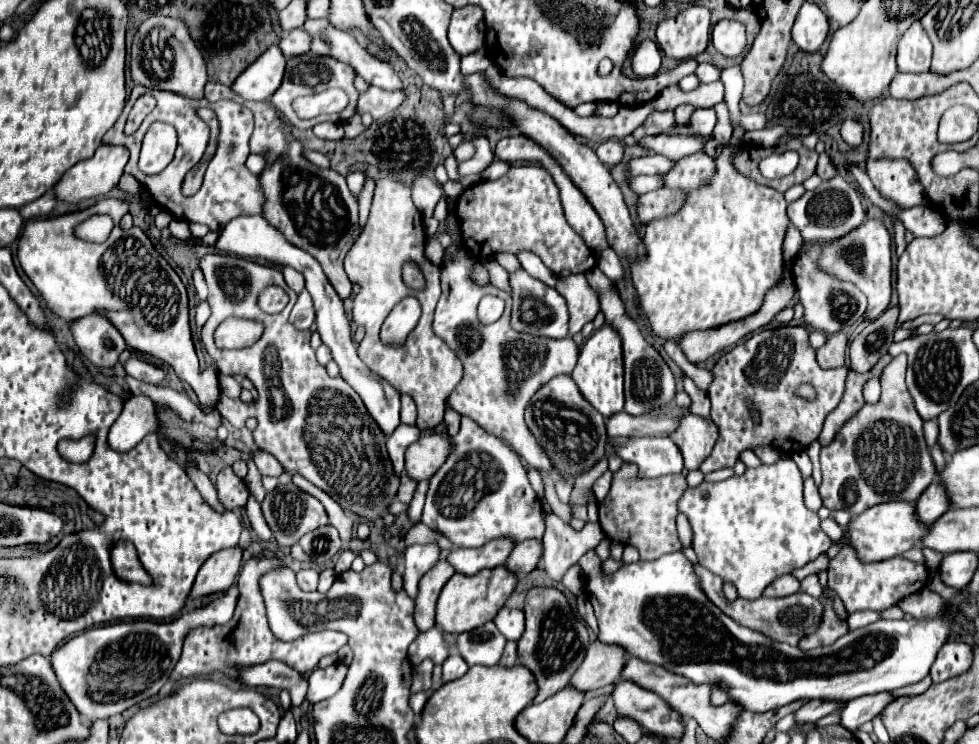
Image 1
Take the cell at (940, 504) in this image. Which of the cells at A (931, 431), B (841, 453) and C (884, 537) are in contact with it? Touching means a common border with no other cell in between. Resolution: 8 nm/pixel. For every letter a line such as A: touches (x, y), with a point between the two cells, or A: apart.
A: apart
B: touches (925, 488)
C: touches (919, 516)

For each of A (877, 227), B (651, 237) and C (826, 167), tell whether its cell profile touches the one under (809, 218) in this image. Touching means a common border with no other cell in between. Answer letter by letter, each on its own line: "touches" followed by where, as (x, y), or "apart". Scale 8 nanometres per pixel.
A: touches (845, 235)
B: touches (787, 214)
C: touches (830, 177)

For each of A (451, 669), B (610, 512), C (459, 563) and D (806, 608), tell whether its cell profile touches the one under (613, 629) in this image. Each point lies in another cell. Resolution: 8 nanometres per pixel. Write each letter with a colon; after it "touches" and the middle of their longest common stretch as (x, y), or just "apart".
A: apart
B: touches (659, 557)
C: apart
D: touches (731, 617)

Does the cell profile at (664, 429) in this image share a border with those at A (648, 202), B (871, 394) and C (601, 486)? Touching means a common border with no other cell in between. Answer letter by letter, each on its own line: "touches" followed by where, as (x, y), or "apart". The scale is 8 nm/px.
A: apart
B: apart
C: apart

